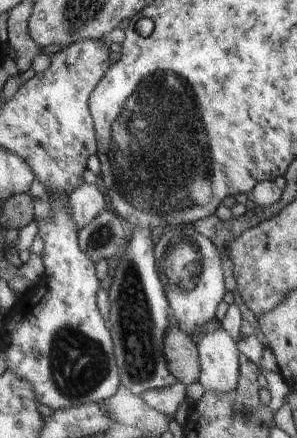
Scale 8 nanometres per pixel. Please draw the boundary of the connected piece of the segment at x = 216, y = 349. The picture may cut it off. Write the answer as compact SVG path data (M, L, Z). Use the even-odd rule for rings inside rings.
M223 326L213 328L199 340L199 358L203 366L201 386L205 390L233 390L239 382L241 358L239 342Z

